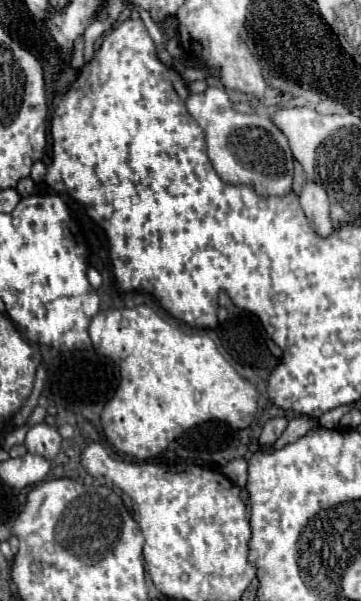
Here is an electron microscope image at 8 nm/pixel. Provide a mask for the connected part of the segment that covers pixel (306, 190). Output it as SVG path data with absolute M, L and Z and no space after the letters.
M311 180L305 182L303 190L299 194L299 202L301 202L301 208L305 210L307 218L311 220L313 228L321 236L327 236L333 232L333 222L329 218L331 202L327 200L327 192L319 184L315 184Z

